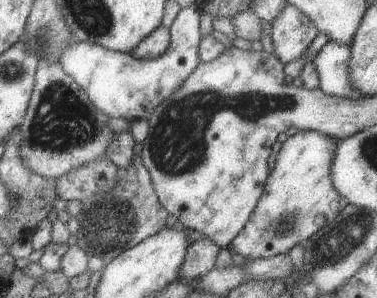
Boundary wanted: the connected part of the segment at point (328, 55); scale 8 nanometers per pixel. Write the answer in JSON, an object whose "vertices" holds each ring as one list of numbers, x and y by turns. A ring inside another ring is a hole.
{"vertices":[[328,41,313,56,319,87,324,94,344,99,355,99,359,92,351,86,349,80,349,46,344,43]]}

